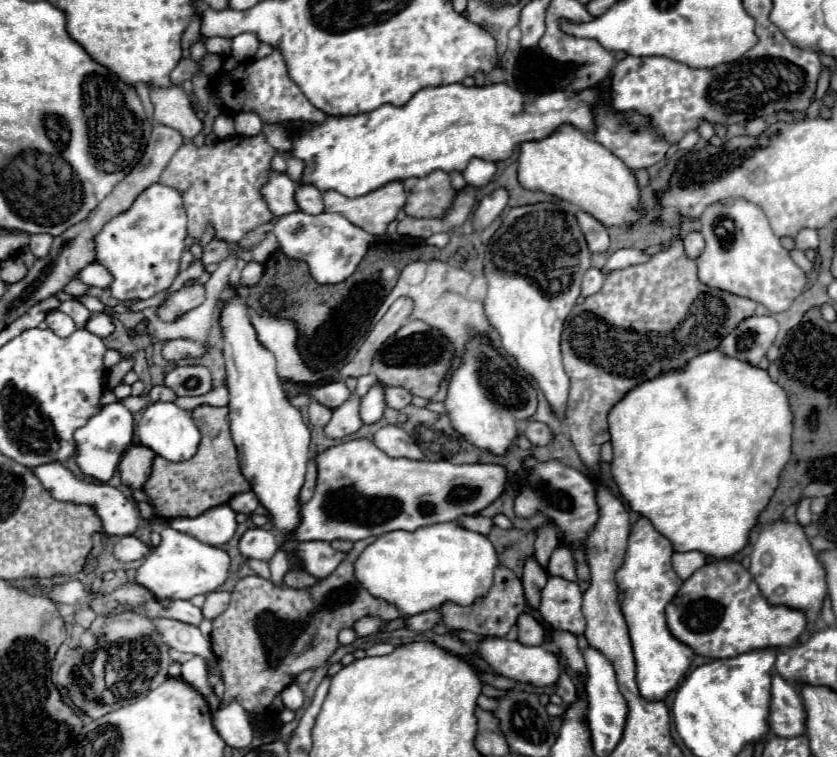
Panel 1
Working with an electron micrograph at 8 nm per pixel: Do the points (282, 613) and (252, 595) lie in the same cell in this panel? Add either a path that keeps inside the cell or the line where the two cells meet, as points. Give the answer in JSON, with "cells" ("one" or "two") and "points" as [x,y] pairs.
{"cells":"one","points":[[280,604],[262,595]]}

